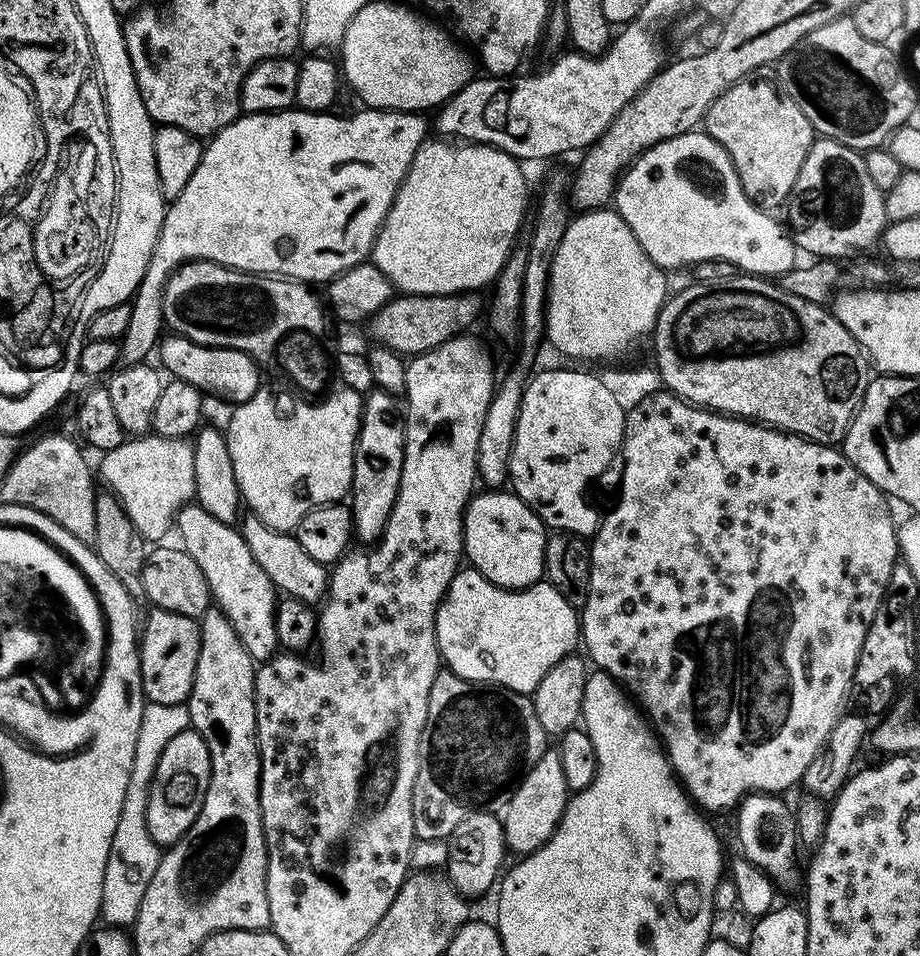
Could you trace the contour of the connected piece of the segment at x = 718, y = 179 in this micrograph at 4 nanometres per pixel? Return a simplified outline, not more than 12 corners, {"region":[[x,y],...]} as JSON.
{"region":[[703,130],[624,169],[614,208],[659,268],[779,278],[785,225]]}

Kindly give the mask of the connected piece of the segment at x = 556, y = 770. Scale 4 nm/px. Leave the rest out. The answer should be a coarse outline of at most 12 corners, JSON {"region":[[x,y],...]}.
{"region":[[547,750],[502,812],[512,852],[554,834],[570,793],[559,751]]}

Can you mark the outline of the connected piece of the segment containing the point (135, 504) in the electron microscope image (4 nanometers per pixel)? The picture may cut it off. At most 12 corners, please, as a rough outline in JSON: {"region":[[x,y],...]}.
{"region":[[140,434],[98,476],[145,542],[195,497],[187,439]]}

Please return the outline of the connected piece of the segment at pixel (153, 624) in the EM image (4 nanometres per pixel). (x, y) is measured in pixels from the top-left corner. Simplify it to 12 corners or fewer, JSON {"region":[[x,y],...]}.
{"region":[[152,608],[138,640],[144,695],[185,703],[198,666],[193,617]]}

